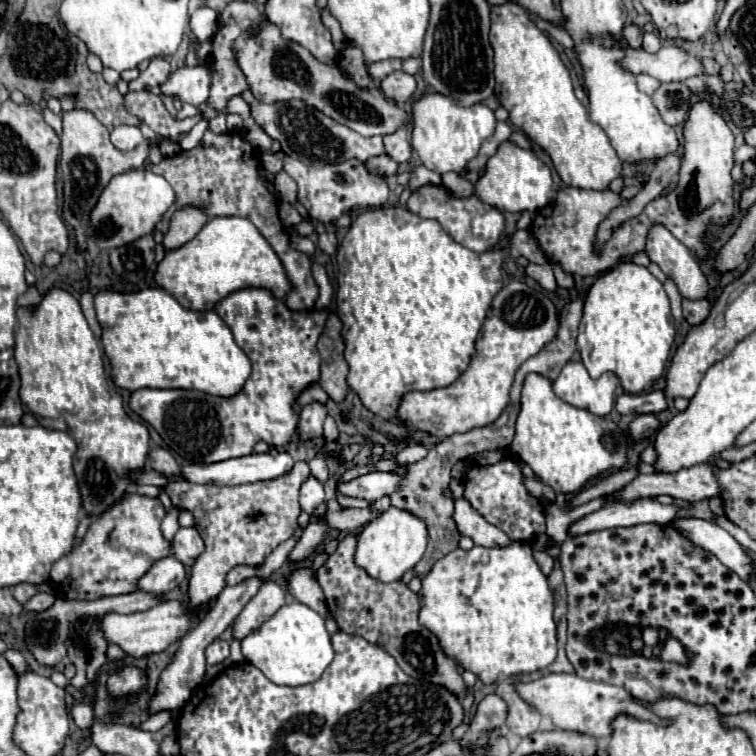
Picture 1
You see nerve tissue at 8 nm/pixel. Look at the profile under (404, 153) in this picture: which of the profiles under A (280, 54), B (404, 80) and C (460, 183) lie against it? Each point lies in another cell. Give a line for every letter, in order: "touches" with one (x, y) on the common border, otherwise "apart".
A: touches (395, 131)
B: apart
C: apart

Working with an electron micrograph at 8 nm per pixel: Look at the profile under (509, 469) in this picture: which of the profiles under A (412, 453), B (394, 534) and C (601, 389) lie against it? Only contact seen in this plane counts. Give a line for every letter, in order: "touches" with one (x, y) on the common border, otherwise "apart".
A: apart
B: apart
C: apart

